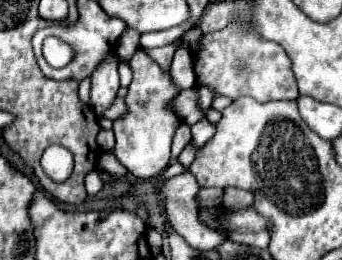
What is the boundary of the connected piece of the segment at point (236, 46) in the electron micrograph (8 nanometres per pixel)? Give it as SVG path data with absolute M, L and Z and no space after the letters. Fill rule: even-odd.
M228 24L224 30L214 34L206 34L198 52L192 56L198 86L210 86L220 96L230 96L232 100L250 96L258 102L296 100L300 96L292 74L292 64L284 48L276 42L262 40L254 32L244 32L236 24Z

